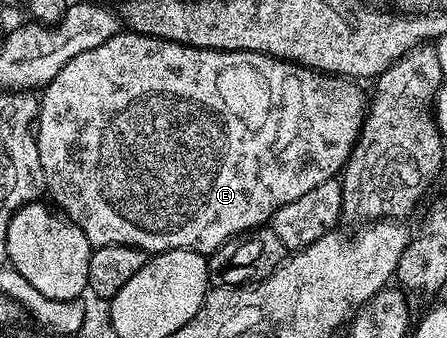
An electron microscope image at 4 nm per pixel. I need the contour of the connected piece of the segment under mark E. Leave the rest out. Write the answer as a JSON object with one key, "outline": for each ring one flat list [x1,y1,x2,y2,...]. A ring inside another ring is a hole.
{"outline":[[121,31,115,33,106,43,99,44,98,47,90,47,90,51,82,51,82,55,74,55,66,67,54,75,54,79,48,85,43,86,42,96,40,97,40,115,34,122,34,136,38,147,38,159,42,163,44,172,44,187,47,196,52,196,55,208,69,221,75,223,86,235,86,239,94,247,97,245,129,245,135,249,142,249,149,255,165,253,171,249,189,249,195,253,211,255,215,249,222,247,231,237,238,237,241,233,248,232,249,229,259,229,267,226,272,220,272,216,286,203,294,203,294,199,302,199,306,191,314,191,318,183,326,183,333,180,343,170,348,162,348,156,352,153,352,148,360,138,360,129,364,125,366,116,366,93,360,89,355,89,355,84,349,83,344,79,337,79,331,75,317,76,311,69,306,69,295,63,281,61,279,57,270,57,266,53,255,53,254,51,242,51,241,49,195,49,193,45,179,45,173,41,167,41,161,37,147,37,145,33,133,33,131,31]]}

